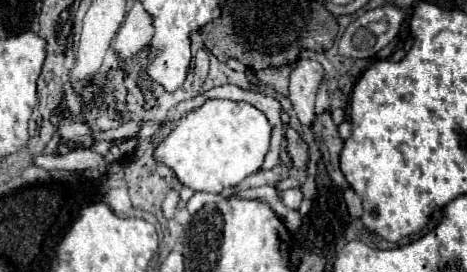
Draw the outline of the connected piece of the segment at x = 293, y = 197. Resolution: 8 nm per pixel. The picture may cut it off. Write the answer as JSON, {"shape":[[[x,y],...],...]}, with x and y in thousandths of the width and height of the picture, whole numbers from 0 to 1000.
{"shape":[[[617,695],[617,702],[600,710],[600,739],[621,768],[638,768],[642,739],[647,739],[647,710],[642,710],[642,695]]]}

